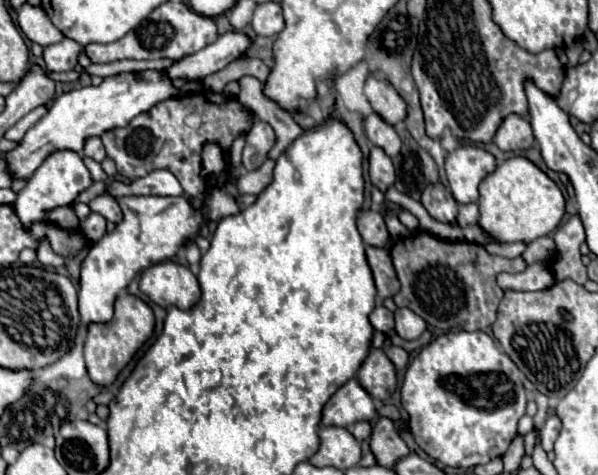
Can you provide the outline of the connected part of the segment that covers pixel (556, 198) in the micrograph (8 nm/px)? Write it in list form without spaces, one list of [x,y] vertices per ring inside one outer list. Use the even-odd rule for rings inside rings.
[[[524,156],[508,158],[492,174],[488,174],[480,184],[480,226],[494,236],[498,242],[532,242],[540,236],[548,236],[560,224],[566,200],[556,186],[536,164]]]

